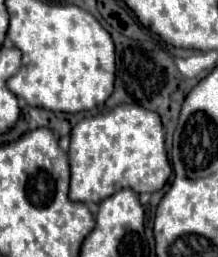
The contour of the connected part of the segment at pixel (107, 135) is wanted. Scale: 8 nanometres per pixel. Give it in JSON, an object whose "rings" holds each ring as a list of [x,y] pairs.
{"rings":[[[118,105],[106,113],[106,117],[82,119],[72,129],[68,159],[70,199],[80,203],[100,203],[122,187],[134,189],[136,193],[154,193],[160,191],[172,175],[160,117],[140,105]]]}

